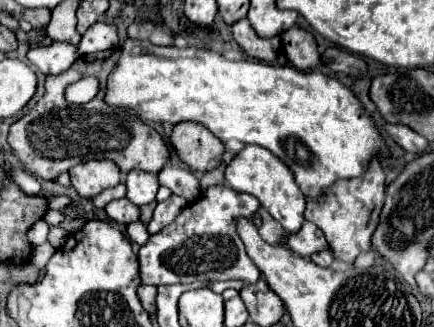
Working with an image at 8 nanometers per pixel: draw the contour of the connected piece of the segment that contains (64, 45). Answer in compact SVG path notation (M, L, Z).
M54 41L50 46L29 50L27 58L46 76L56 76L66 72L78 58L76 46L68 42Z

